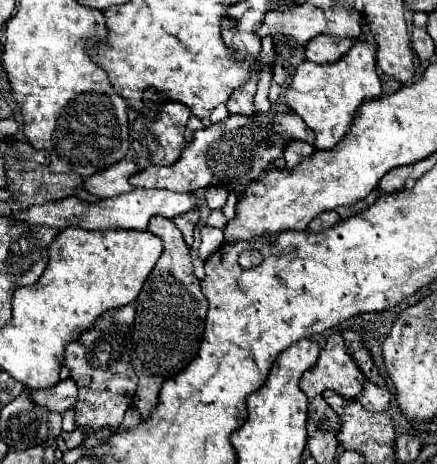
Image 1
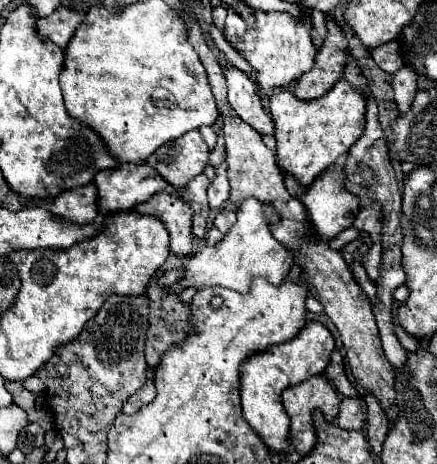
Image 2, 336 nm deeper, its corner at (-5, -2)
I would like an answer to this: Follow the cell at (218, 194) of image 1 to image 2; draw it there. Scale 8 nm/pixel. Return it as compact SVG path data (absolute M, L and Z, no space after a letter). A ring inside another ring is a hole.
M221 208L215 216L215 222L213 222L223 234L235 224L235 212L233 210L227 210L227 208Z

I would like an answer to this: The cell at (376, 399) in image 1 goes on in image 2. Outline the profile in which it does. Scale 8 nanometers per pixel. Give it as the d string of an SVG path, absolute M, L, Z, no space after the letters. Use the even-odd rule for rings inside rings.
M343 398L341 400L337 424L347 430L361 430L363 428L365 414L363 414L361 398Z

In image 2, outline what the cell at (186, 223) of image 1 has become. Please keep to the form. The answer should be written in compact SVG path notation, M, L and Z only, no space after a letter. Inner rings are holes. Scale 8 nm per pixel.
M199 174L187 184L187 188L181 190L181 198L193 210L193 234L197 238L205 236L209 214L211 214L211 208L207 204L207 186L209 186L209 178L205 174Z

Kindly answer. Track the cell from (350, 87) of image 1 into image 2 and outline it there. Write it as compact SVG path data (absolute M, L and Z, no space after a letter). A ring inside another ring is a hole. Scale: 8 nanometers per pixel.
M341 78L327 94L315 100L301 100L291 90L283 88L271 96L271 116L277 128L277 164L281 170L293 174L301 186L309 186L323 174L337 156L347 154L355 140L363 134L367 98L359 88Z

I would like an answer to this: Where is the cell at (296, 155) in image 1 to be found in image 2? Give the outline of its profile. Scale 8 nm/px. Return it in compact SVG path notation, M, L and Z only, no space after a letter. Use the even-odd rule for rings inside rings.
M227 66L223 70L223 74L225 74L227 86L229 86L227 100L229 100L231 108L247 124L251 124L261 136L275 136L275 124L273 124L271 116L265 112L261 98L257 96L255 82L247 74L237 70L235 66Z

